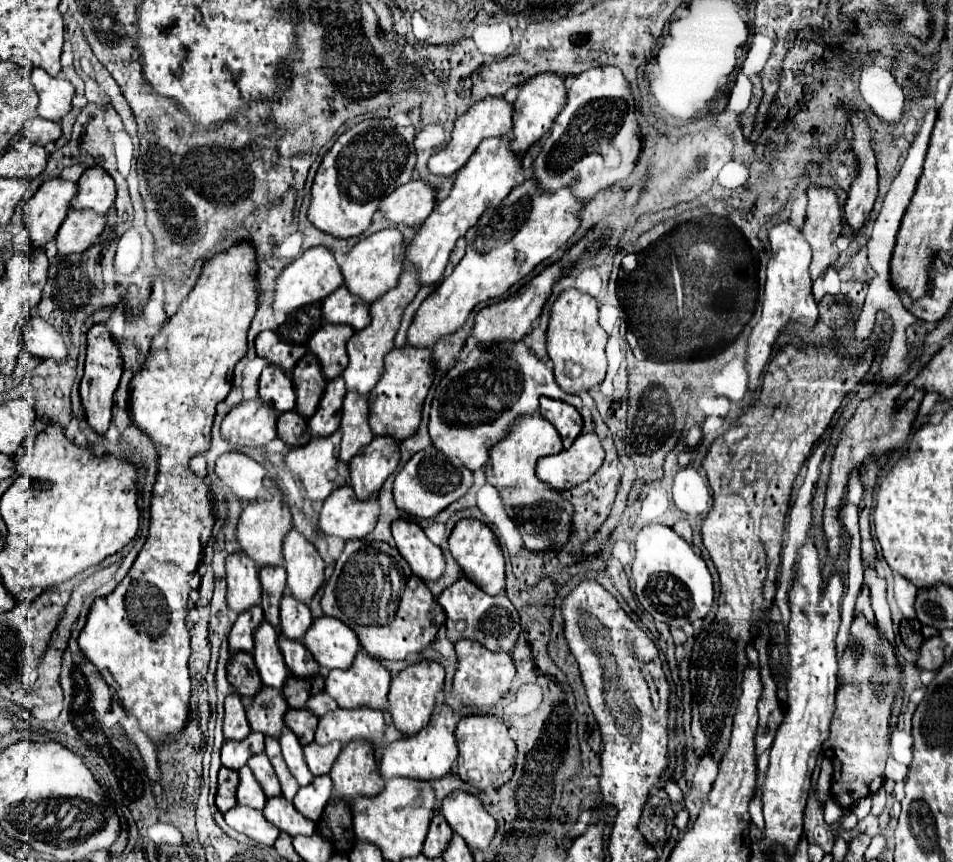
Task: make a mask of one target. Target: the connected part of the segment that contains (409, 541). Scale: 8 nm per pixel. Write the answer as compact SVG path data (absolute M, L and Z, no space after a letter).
M398 519L392 523L392 537L396 549L408 561L412 573L422 581L438 581L444 573L444 555L438 545L434 545L420 525L406 523Z

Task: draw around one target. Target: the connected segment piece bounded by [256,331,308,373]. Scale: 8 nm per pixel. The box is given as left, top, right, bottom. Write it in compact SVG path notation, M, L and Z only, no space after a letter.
M262 331L256 339L256 353L258 357L266 359L270 365L290 373L294 369L294 363L308 351L304 345L292 345L284 339L280 339L278 333L274 331Z

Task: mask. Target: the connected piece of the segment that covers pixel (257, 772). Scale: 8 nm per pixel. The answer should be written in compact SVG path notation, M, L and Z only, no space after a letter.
M264 753L260 755L254 755L250 761L248 761L248 767L252 769L254 777L258 779L258 783L262 785L264 789L264 795L270 799L270 797L278 797L280 795L280 783L278 783L278 777L268 761L268 757Z

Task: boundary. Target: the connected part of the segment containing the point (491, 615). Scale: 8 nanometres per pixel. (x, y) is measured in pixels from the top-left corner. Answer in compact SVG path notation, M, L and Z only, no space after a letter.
M460 577L454 585L440 593L438 603L448 617L446 635L452 643L456 643L458 639L472 639L494 653L512 653L520 635L520 617L506 595L486 595L470 579Z

